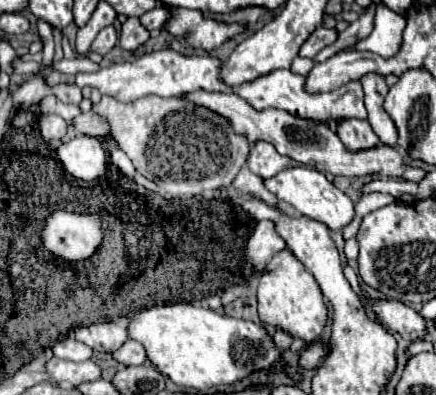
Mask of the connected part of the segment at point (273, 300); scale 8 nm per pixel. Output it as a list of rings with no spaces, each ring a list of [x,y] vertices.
[[[281,250],[279,254],[275,254],[273,260],[261,272],[257,286],[257,300],[261,322],[267,326],[287,330],[291,332],[291,336],[299,336],[311,342],[321,334],[321,328],[325,326],[327,306],[323,302],[319,284],[289,250]]]

